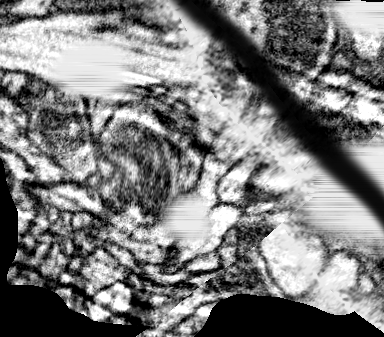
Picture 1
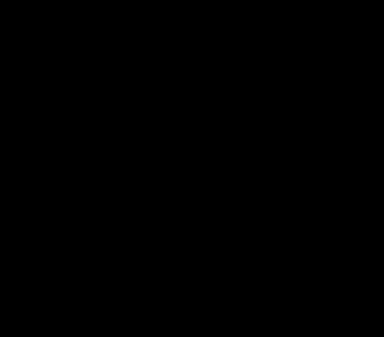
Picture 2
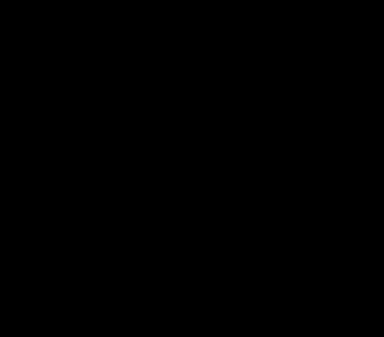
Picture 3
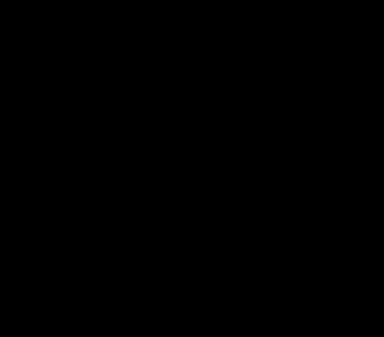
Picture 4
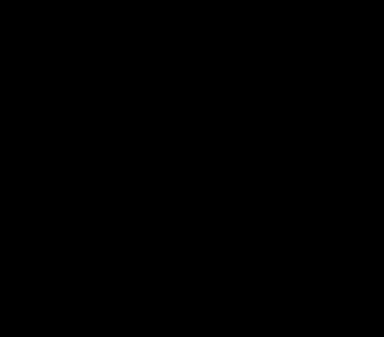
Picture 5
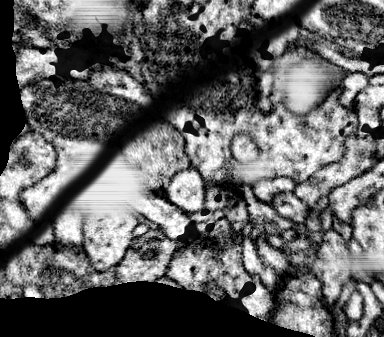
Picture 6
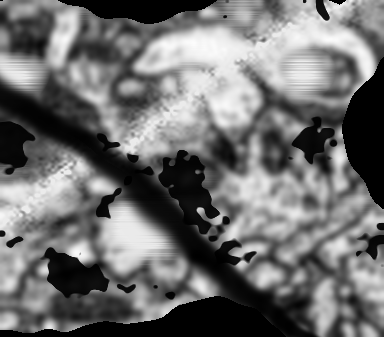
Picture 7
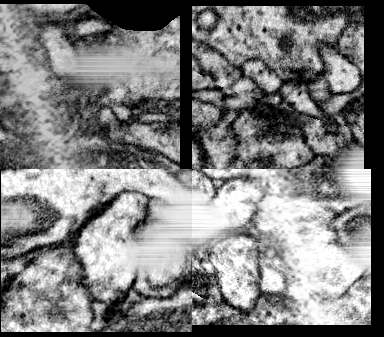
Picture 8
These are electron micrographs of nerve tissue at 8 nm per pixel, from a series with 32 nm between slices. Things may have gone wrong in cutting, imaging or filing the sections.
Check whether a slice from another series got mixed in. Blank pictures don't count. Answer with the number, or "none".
none

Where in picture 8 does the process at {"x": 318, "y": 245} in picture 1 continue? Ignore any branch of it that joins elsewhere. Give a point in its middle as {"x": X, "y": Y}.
{"x": 234, "y": 263}

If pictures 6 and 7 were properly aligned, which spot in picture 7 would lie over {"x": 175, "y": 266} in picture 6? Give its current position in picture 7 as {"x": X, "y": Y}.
{"x": 195, "y": 280}

